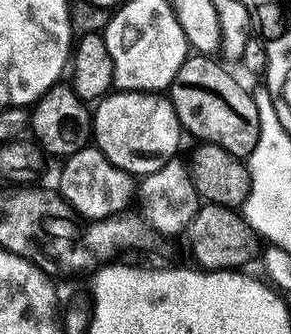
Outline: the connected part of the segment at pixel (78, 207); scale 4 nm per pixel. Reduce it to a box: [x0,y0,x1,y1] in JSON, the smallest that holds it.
[58,145,138,220]

